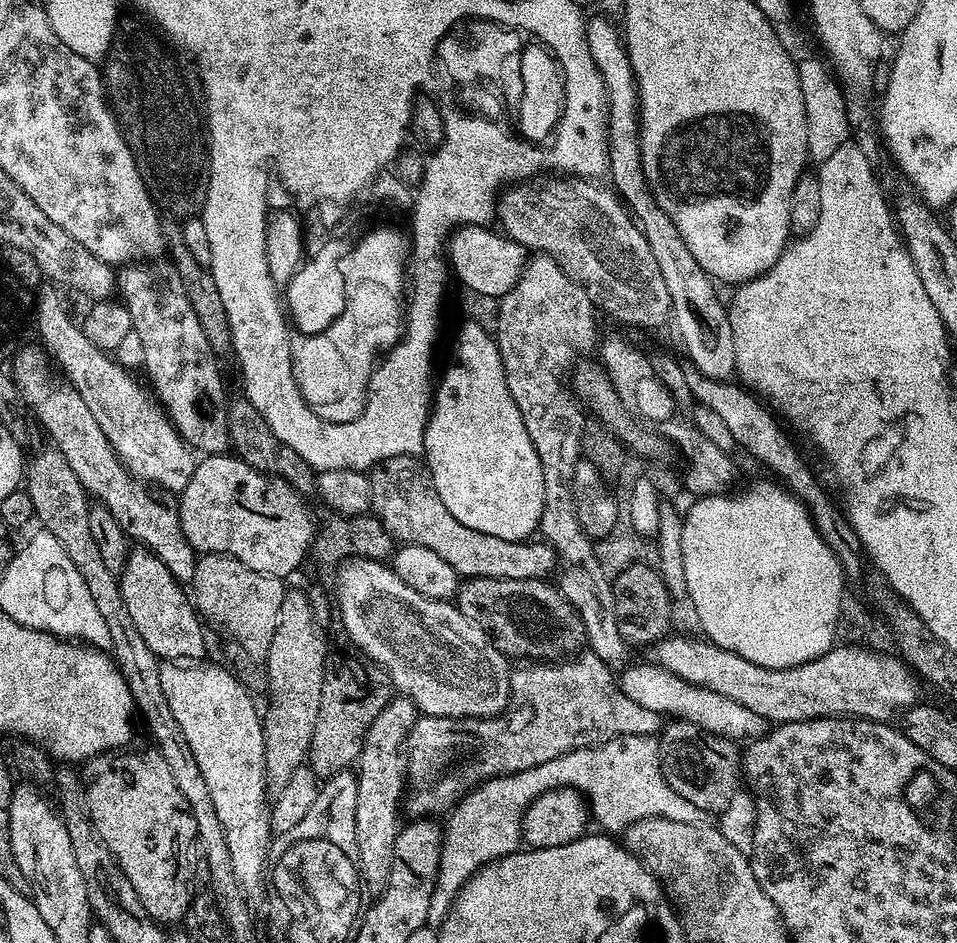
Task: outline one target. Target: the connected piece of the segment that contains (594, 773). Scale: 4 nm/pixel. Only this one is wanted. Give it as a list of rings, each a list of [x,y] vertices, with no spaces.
[[[619,736],[594,748],[550,758],[550,762],[542,762],[542,766],[530,770],[494,776],[477,784],[447,817],[438,882],[430,896],[429,925],[443,924],[464,884],[476,871],[521,847],[524,812],[538,797],[557,788],[576,789],[584,797],[591,819],[597,820],[608,834],[622,834],[632,824],[655,816],[687,824],[703,821],[706,816],[701,808],[686,802],[686,798],[679,796],[666,782],[660,769],[660,742],[656,736]]]

